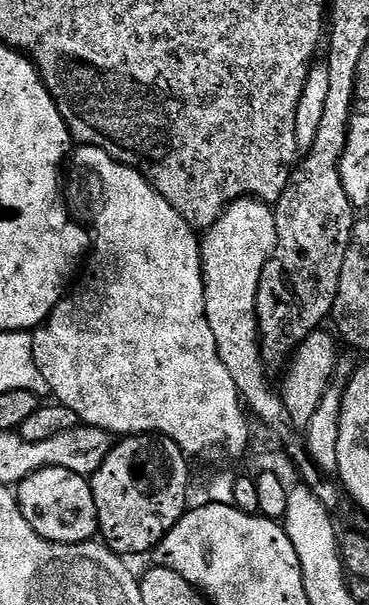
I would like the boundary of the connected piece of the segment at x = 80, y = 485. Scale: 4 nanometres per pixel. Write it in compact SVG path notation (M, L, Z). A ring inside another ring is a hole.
M46 467L33 473L24 479L17 487L19 508L29 521L31 528L50 543L89 543L96 538L99 530L99 518L97 517L97 505L93 501L90 482L84 476L77 473L69 473L69 469L60 467Z

